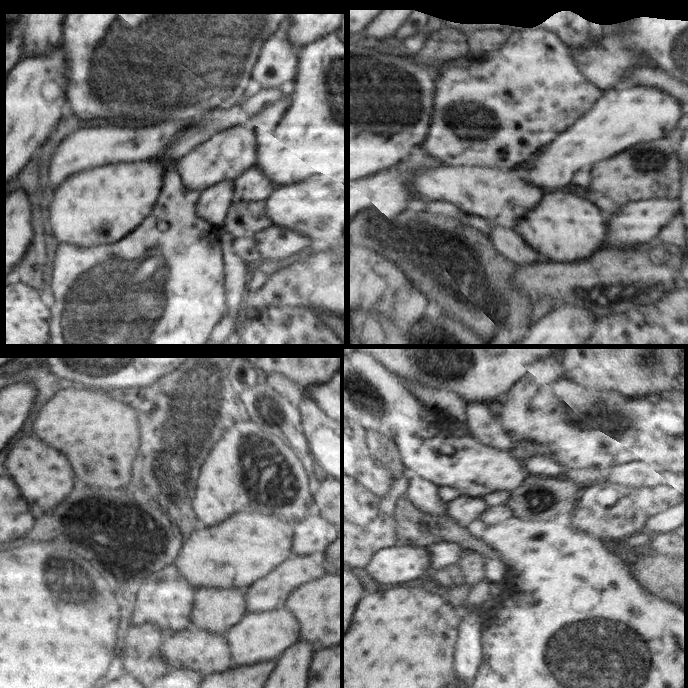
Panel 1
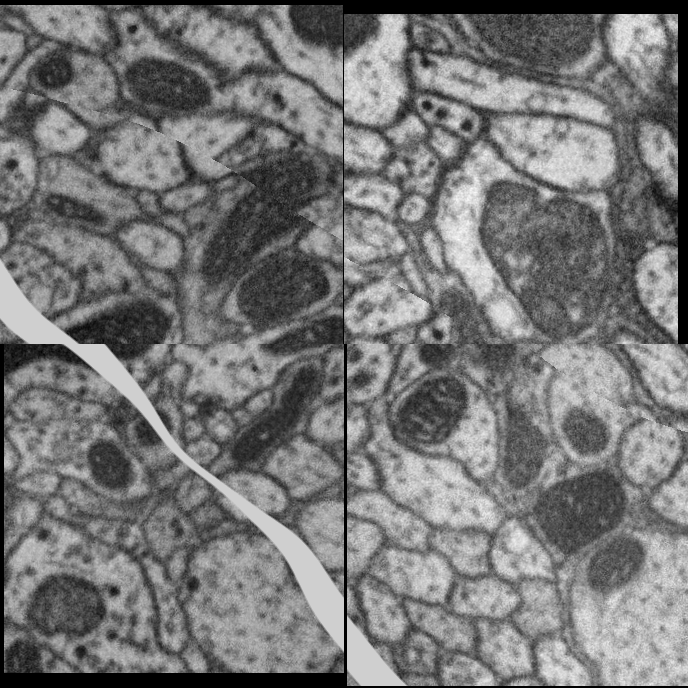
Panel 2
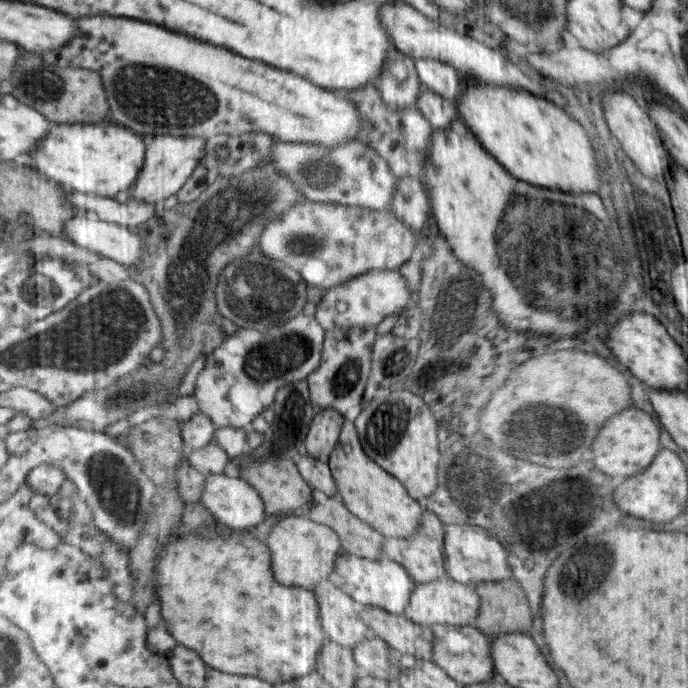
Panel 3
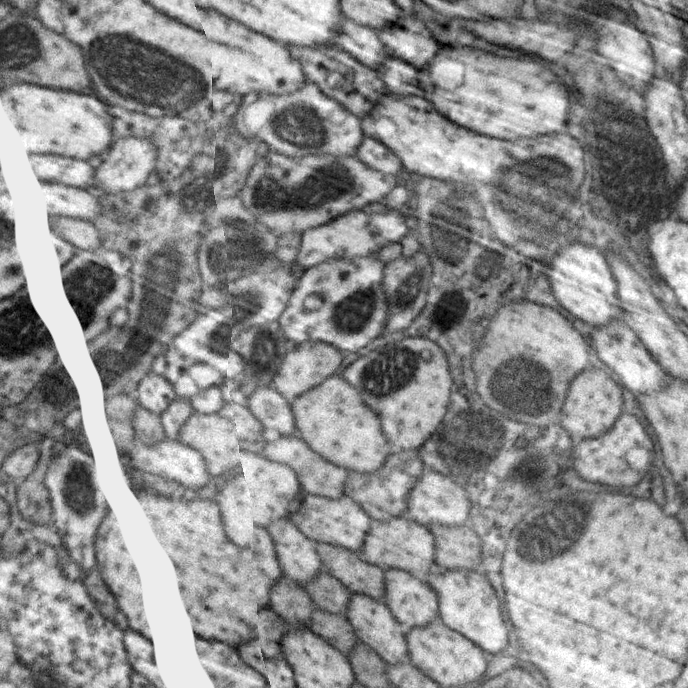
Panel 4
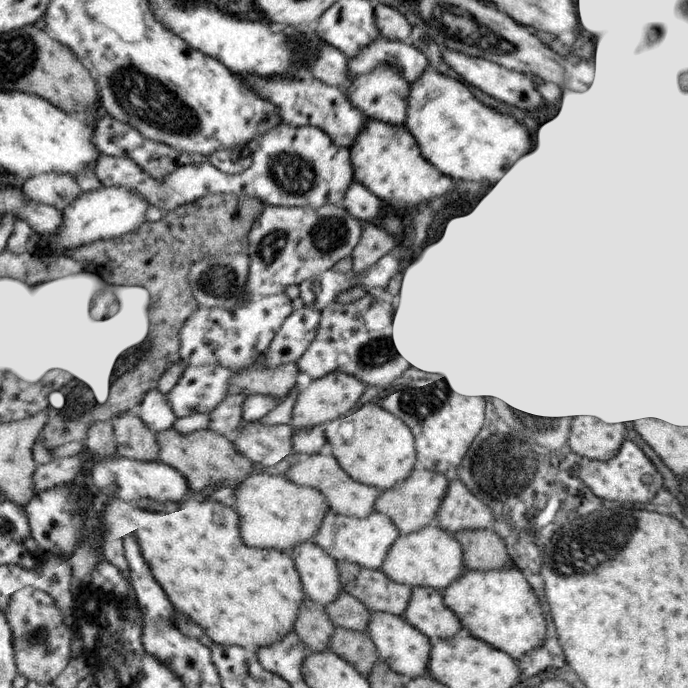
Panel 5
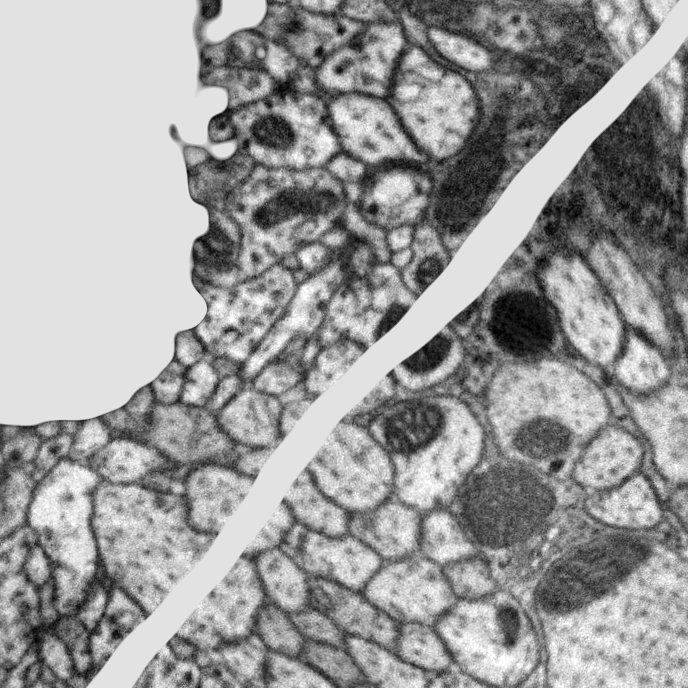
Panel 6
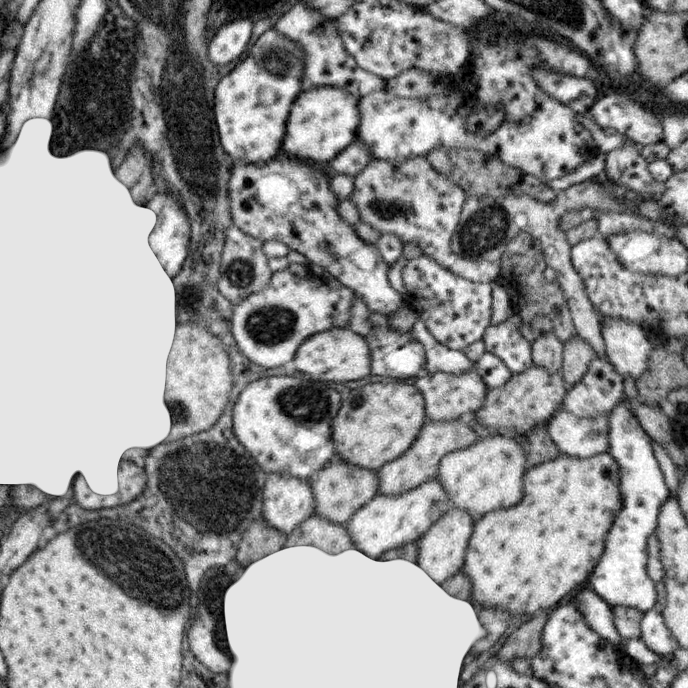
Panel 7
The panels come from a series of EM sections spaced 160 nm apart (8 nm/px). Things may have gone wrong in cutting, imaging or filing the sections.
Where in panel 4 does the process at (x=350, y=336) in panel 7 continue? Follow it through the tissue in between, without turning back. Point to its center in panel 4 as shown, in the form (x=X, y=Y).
(x=308, y=366)

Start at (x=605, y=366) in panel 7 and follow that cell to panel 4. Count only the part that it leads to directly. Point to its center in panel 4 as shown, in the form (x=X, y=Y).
(x=23, y=463)

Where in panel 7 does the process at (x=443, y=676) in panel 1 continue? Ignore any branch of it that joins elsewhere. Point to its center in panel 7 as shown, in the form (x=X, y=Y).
(x=527, y=560)

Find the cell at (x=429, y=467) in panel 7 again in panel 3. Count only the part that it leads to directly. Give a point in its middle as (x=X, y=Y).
(x=357, y=538)

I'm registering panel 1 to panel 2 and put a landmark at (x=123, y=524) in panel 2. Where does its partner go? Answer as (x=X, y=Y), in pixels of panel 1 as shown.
(x=547, y=576)

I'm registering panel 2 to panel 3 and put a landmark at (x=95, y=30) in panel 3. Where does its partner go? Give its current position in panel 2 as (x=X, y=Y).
(x=96, y=15)

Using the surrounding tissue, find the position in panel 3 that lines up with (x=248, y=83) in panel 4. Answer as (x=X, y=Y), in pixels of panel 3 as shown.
(x=257, y=121)

